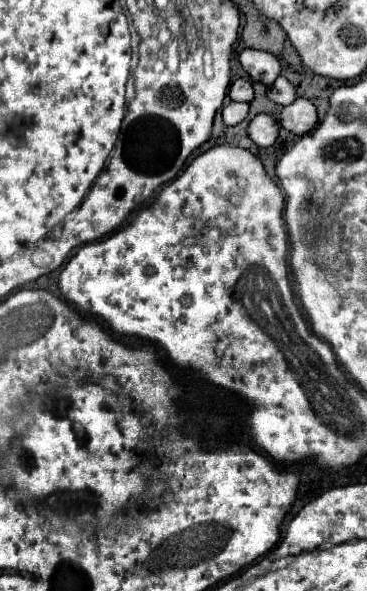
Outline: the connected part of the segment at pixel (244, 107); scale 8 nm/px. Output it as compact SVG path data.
M231 101L227 107L223 107L223 121L225 125L237 125L247 117L247 113L249 113L249 103Z

